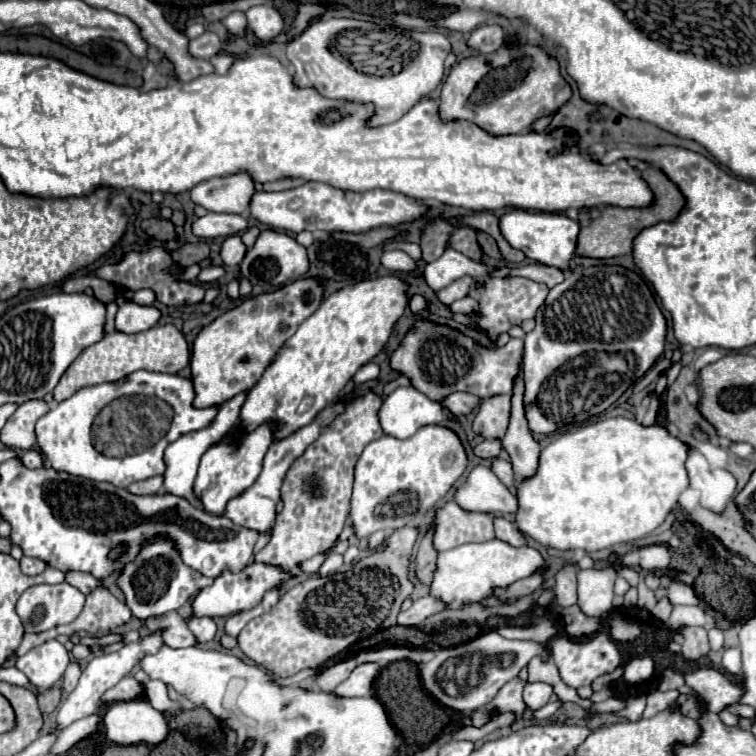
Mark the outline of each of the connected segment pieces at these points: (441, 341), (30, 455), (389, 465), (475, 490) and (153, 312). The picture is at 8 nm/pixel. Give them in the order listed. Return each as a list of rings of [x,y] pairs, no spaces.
[[[419,319],[405,333],[399,347],[391,353],[389,367],[407,377],[409,383],[423,395],[435,399],[437,403],[443,403],[443,399],[455,391],[467,391],[477,397],[495,397],[511,393],[513,381],[521,367],[521,357],[523,339],[511,337],[509,343],[503,347],[485,347],[473,337],[451,329],[449,325]]]
[[[29,449],[29,451],[21,453],[21,461],[23,461],[25,467],[29,467],[29,469],[33,469],[33,467],[43,467],[43,455],[41,455],[41,451],[37,451],[37,449]]]
[[[441,425],[421,427],[409,439],[381,437],[369,443],[355,465],[355,481],[347,523],[363,539],[379,529],[419,525],[423,515],[445,497],[467,469],[467,455],[459,437]]]
[[[485,465],[471,469],[467,479],[455,491],[455,503],[465,511],[489,515],[511,515],[517,511],[517,499],[513,491],[507,489]]]
[[[117,299],[119,303],[119,311],[115,317],[115,329],[121,333],[139,333],[145,329],[151,329],[153,325],[157,325],[161,313],[155,307],[145,307],[145,305],[137,305],[125,299]]]

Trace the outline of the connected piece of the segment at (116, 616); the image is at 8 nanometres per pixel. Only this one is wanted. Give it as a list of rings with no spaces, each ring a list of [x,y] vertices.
[[[99,587],[91,595],[87,595],[87,603],[75,621],[71,621],[67,625],[53,627],[43,633],[25,635],[19,653],[29,651],[31,647],[35,647],[43,641],[49,641],[51,637],[57,637],[57,635],[71,637],[79,631],[87,631],[91,635],[103,635],[107,631],[115,631],[117,627],[127,625],[131,621],[131,617],[133,617],[131,609],[123,601],[119,601],[109,589]]]

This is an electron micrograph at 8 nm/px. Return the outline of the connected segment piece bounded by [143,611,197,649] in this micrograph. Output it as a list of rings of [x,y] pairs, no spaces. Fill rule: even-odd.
[[[169,611],[169,613],[163,613],[163,615],[157,615],[157,617],[151,617],[151,619],[145,619],[143,621],[145,627],[155,633],[155,631],[161,631],[163,635],[163,641],[169,645],[169,647],[191,647],[197,643],[195,635],[189,631],[187,627],[187,621],[177,613],[177,611]]]

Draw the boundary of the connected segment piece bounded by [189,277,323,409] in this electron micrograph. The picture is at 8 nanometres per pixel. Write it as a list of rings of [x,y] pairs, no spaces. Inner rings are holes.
[[[297,279],[283,289],[247,299],[231,311],[219,315],[201,329],[191,351],[191,381],[195,387],[195,407],[219,407],[235,395],[253,387],[263,375],[275,351],[295,333],[295,327],[321,303],[323,287],[317,279]]]

